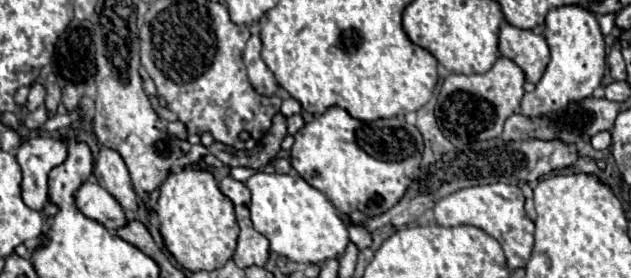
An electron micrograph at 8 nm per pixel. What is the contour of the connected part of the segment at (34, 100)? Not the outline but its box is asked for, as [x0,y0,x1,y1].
[24,81,46,111]

